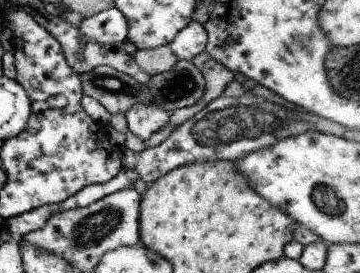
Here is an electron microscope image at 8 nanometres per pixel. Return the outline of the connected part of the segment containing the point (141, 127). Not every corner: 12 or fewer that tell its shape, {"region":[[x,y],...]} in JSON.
{"region":[[134,105],[125,116],[130,132],[146,143],[171,114]]}

